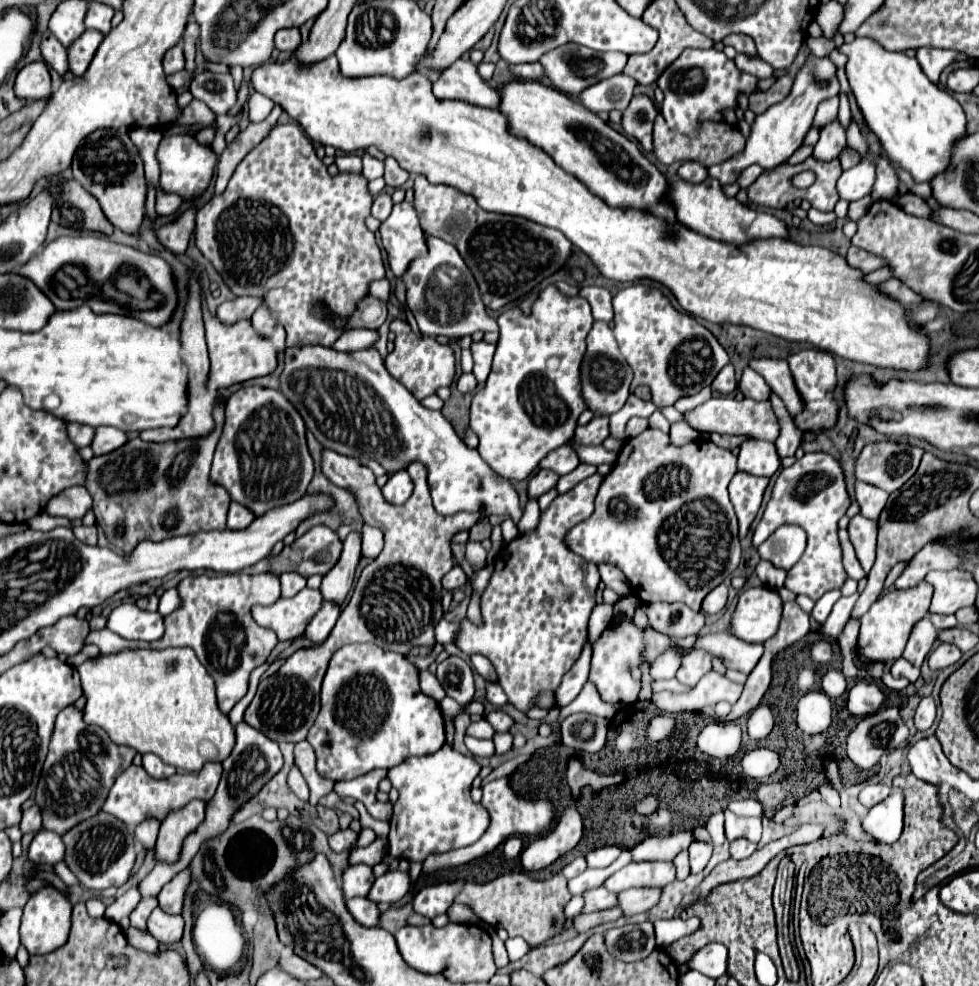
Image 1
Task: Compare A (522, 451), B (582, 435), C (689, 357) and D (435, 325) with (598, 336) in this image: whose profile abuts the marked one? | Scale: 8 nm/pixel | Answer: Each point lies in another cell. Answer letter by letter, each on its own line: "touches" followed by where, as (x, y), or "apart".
A: touches (580, 366)
B: touches (602, 414)
C: touches (624, 359)
D: apart

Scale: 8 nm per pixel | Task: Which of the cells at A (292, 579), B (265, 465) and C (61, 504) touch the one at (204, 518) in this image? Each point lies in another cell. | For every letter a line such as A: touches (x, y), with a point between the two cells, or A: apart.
A: apart
B: touches (213, 456)
C: touches (90, 495)

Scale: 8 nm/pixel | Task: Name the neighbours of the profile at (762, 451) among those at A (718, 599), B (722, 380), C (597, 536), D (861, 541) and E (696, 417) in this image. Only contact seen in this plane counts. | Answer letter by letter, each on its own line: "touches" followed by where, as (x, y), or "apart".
A: apart
B: apart
C: touches (735, 464)
D: apart
E: touches (762, 439)

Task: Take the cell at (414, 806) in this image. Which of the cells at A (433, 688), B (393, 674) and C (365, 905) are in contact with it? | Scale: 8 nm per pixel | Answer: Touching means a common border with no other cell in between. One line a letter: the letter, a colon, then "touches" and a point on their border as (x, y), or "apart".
A: apart
B: touches (416, 756)
C: apart

